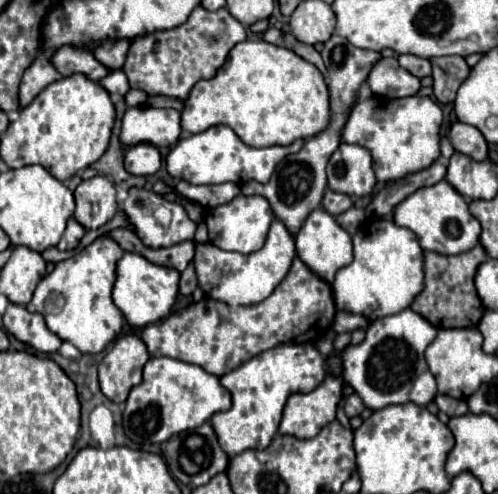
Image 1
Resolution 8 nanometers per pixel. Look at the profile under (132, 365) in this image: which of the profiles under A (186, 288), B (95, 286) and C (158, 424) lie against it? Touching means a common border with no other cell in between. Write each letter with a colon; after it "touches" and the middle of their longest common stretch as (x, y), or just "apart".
A: apart
B: touches (113, 341)
C: touches (139, 383)

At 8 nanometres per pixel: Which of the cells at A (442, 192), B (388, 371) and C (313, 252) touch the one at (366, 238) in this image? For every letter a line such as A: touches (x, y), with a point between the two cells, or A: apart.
A: touches (411, 230)
B: touches (390, 314)
C: touches (349, 263)

